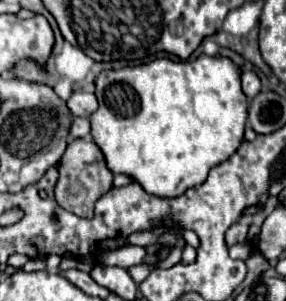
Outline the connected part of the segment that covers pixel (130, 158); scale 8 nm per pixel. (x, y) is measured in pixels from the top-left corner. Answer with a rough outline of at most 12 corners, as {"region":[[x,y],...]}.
{"region":[[228,57],[96,77],[112,173],[178,197],[244,141]]}

